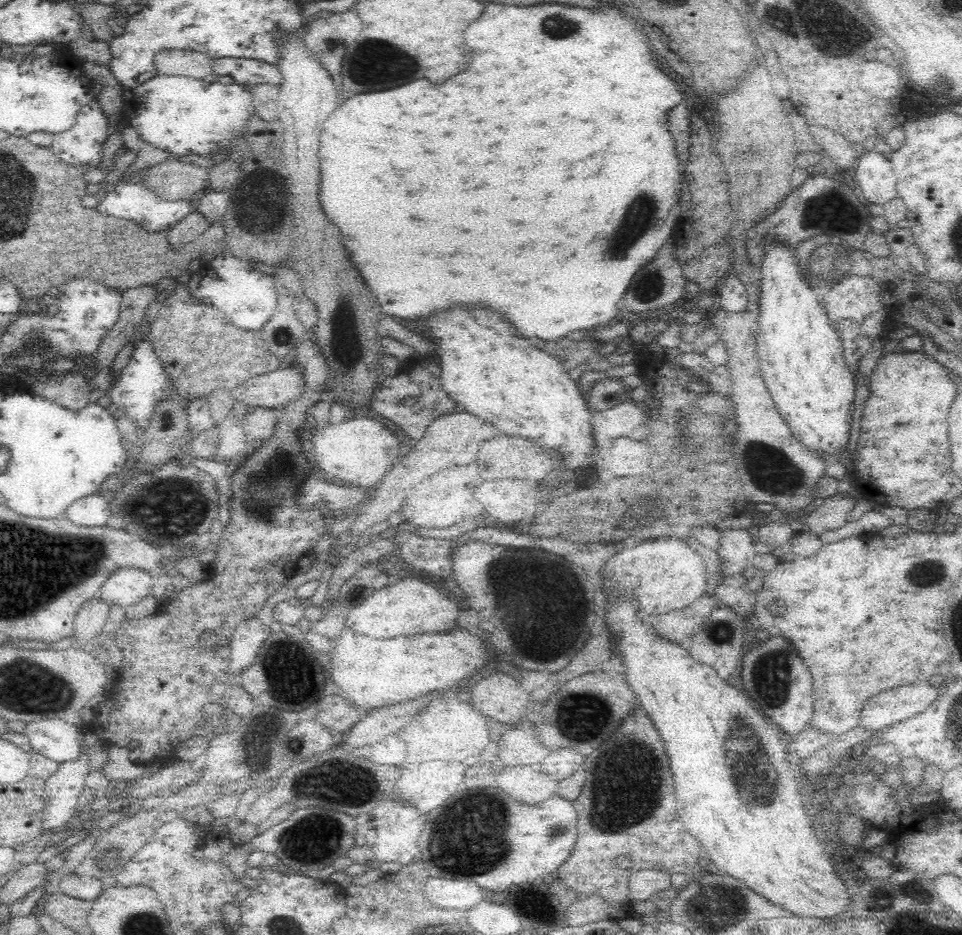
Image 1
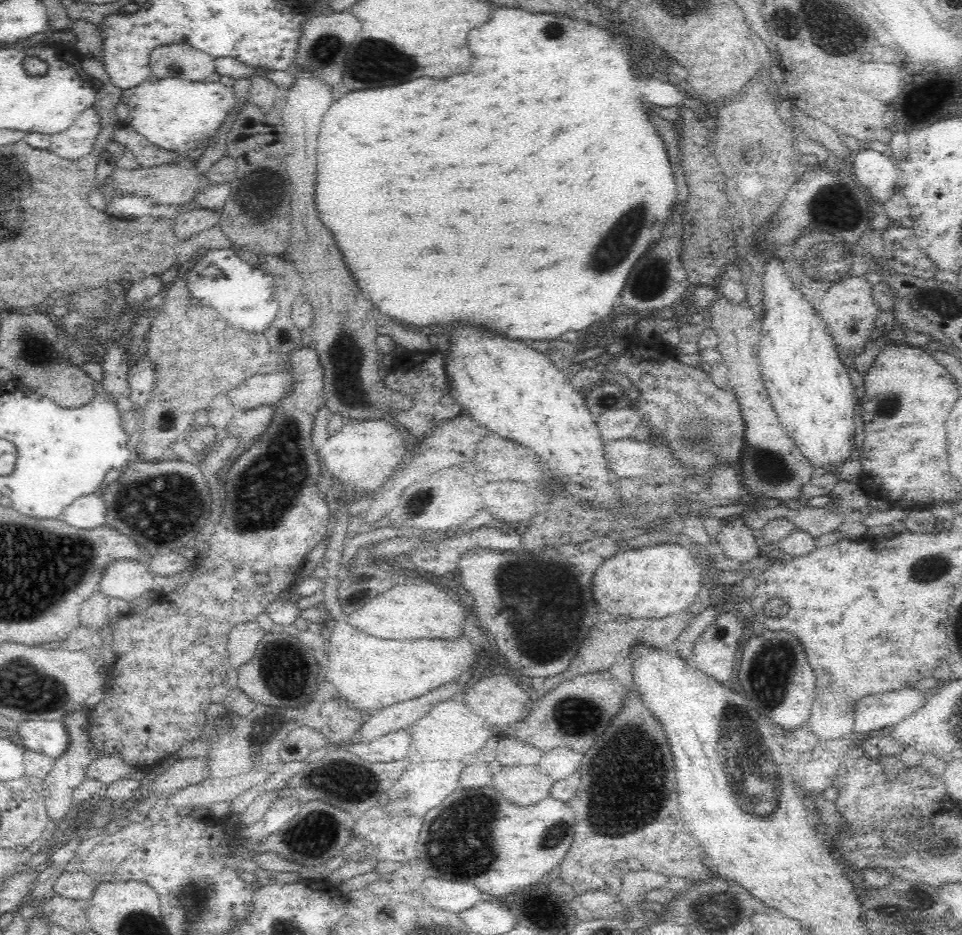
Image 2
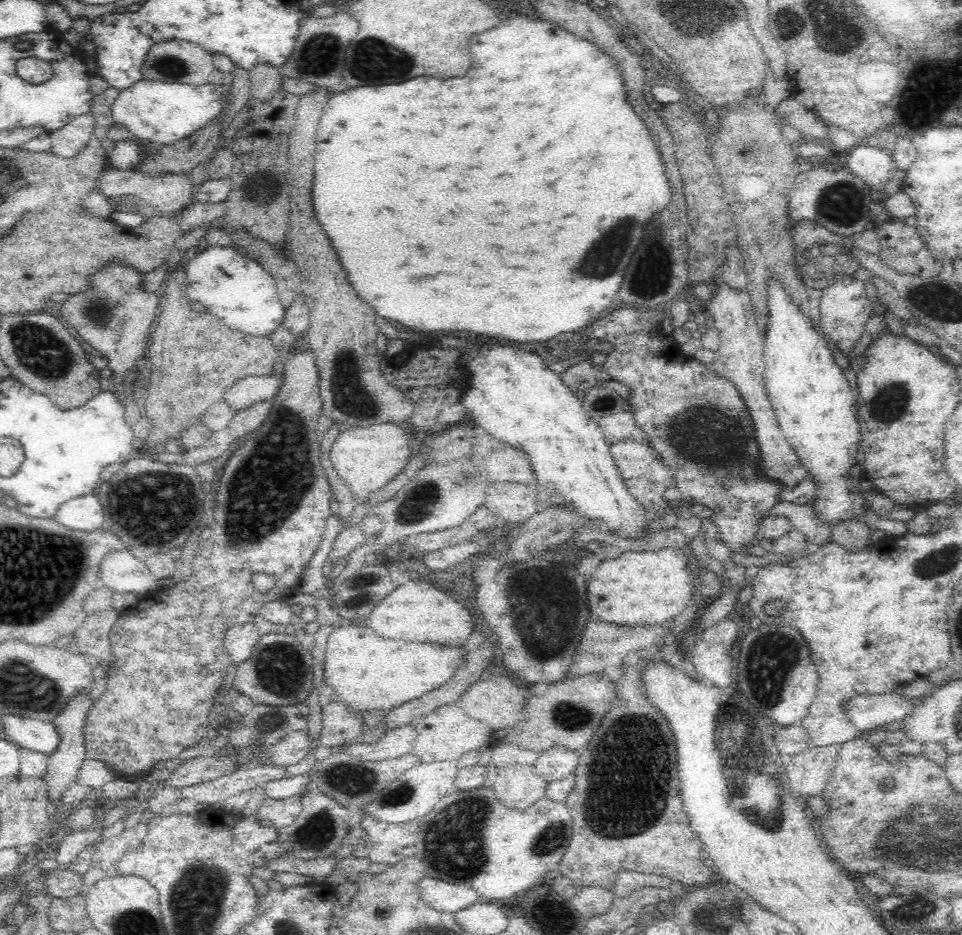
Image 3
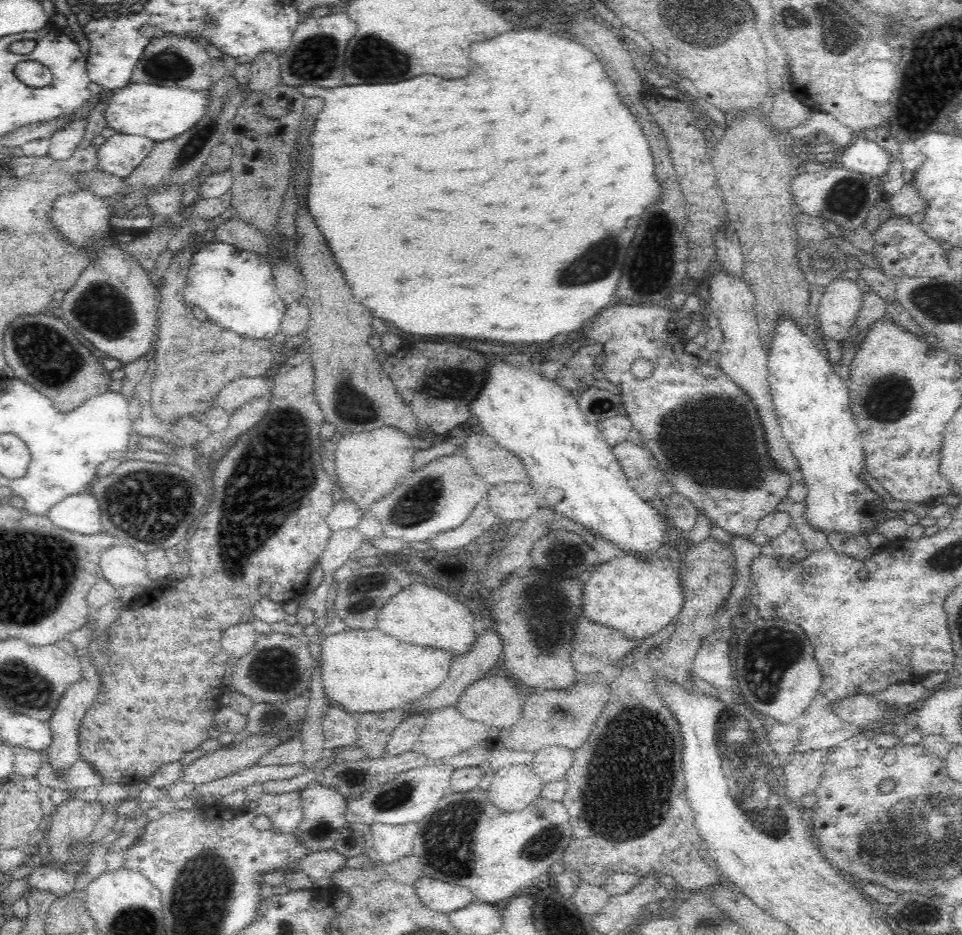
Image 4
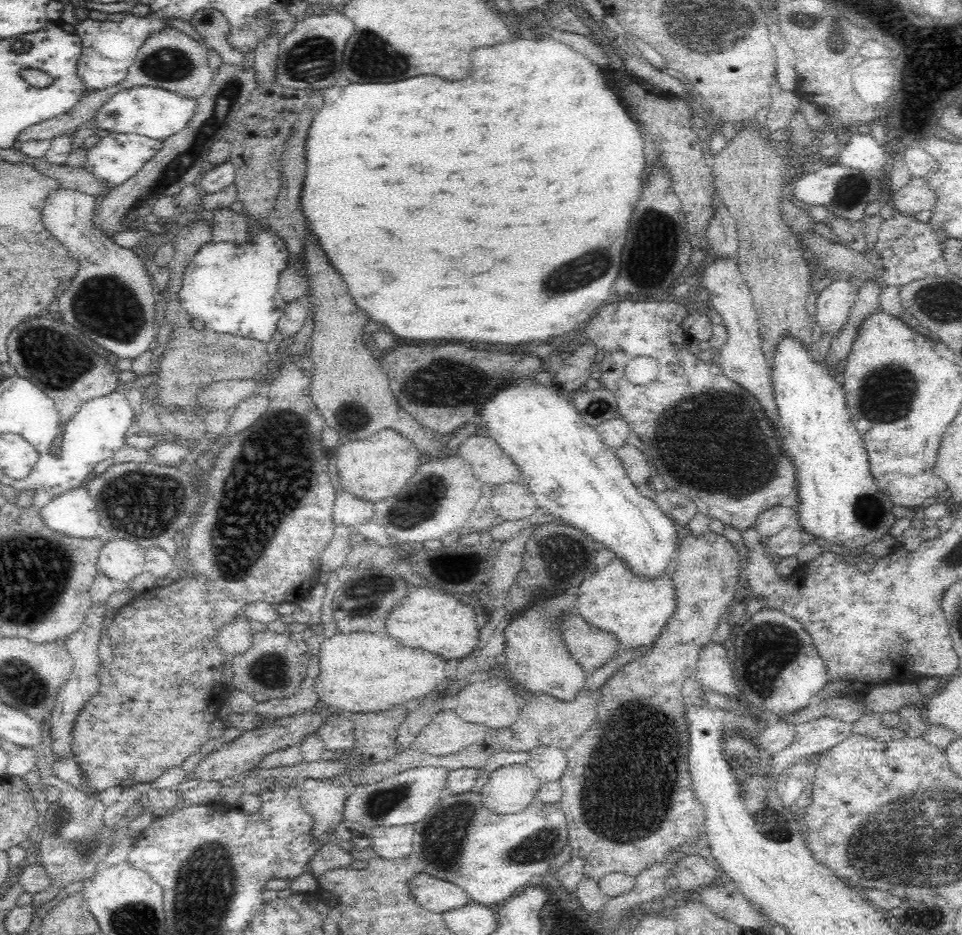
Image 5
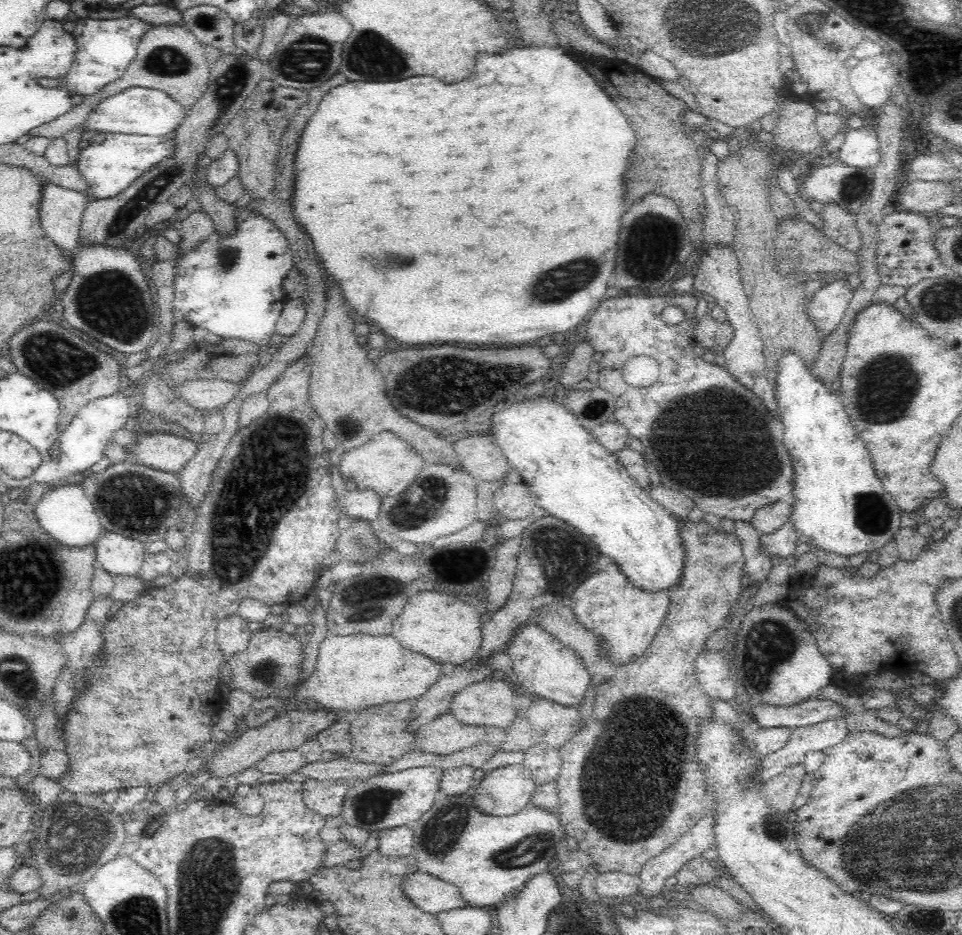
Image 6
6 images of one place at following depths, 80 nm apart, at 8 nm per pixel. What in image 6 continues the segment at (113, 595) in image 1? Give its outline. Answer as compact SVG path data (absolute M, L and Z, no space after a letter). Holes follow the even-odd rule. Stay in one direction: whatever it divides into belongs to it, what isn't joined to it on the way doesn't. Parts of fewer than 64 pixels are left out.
M103 532L95 542L97 561L111 577L134 576L141 571L146 545L114 532Z

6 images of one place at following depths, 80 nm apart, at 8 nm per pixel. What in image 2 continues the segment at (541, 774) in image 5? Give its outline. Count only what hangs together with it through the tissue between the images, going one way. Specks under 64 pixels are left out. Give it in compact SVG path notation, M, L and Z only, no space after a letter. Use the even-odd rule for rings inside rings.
M554 748L550 752L546 752L540 760L540 764L537 764L542 774L550 776L554 782L566 778L568 774L576 772L582 764L583 756L576 754L574 750L570 748Z

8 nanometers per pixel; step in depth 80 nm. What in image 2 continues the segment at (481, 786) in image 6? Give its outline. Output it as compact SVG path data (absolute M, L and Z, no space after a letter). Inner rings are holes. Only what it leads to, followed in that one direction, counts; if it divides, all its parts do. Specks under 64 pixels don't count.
M504 766L494 776L494 786L512 804L528 806L550 796L552 780L538 774L530 766Z

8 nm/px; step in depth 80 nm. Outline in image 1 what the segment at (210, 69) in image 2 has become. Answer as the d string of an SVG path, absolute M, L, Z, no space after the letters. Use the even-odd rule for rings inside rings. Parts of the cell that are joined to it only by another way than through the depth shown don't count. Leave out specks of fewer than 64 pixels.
M163 50L153 56L153 64L158 74L164 76L192 76L204 78L212 73L212 59L193 50Z

